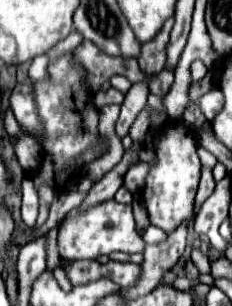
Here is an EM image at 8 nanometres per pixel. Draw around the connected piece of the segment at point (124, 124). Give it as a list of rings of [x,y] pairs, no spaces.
[[[140,81],[140,83],[130,87],[130,91],[126,93],[126,99],[122,103],[122,111],[120,111],[118,123],[116,123],[116,131],[118,131],[120,137],[128,135],[128,129],[130,129],[132,121],[146,107],[146,99],[148,99],[148,83]]]

